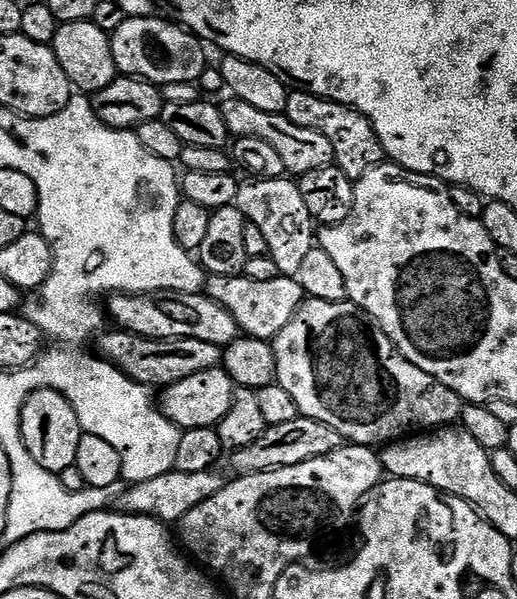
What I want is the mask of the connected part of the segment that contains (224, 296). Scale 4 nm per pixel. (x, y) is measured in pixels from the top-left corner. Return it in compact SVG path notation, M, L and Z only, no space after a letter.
M212 275L206 280L204 292L219 303L235 319L238 330L246 337L272 342L274 337L291 323L295 311L307 300L296 277L279 276L275 279L254 279L251 275Z

